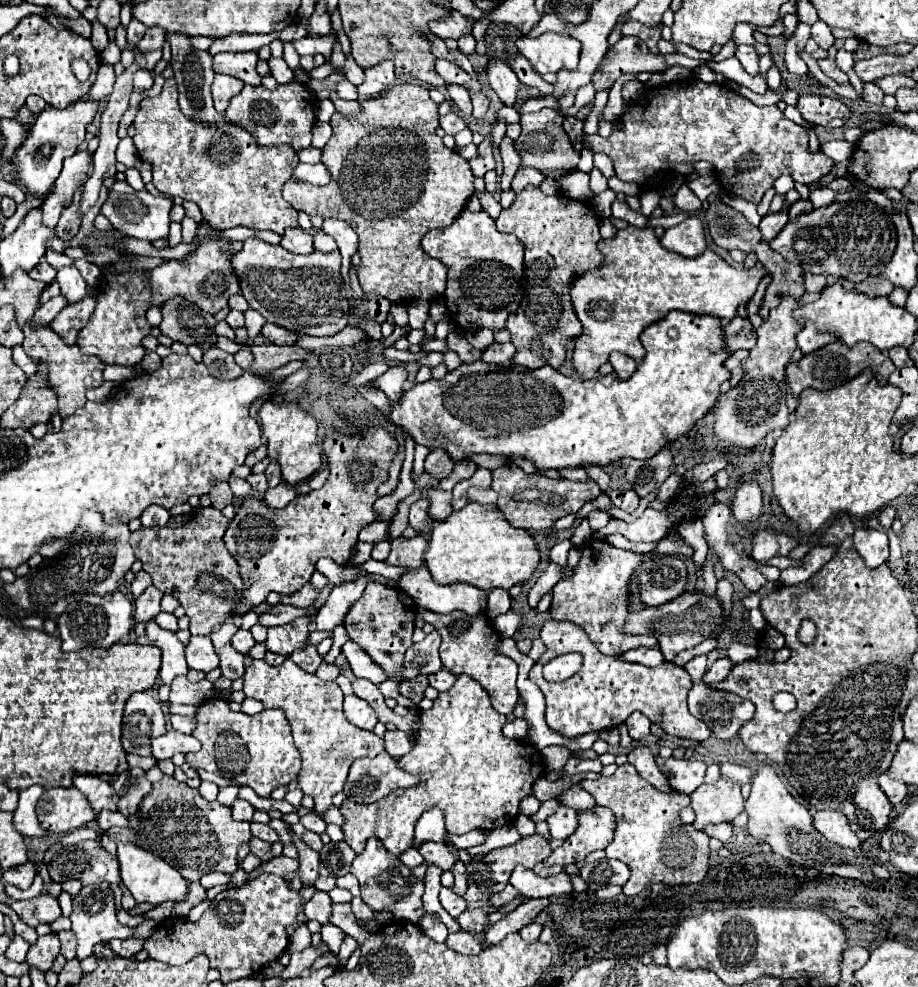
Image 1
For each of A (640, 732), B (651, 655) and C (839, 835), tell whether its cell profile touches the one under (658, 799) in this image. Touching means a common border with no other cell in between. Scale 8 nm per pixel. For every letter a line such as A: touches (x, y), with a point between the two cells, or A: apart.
A: apart
B: apart
C: apart

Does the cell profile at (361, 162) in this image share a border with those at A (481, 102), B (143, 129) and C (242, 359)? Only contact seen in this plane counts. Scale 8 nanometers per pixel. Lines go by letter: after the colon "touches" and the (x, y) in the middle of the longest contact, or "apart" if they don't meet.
A: apart
B: touches (286, 199)
C: apart

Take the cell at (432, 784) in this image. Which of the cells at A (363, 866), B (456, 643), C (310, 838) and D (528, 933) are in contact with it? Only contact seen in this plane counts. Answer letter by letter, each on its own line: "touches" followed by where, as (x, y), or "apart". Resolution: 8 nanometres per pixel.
A: touches (381, 841)
B: touches (485, 691)
C: apart
D: apart

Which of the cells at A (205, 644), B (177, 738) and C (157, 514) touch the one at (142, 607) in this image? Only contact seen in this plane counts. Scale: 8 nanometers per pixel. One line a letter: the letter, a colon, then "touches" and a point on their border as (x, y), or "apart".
A: apart
B: apart
C: apart

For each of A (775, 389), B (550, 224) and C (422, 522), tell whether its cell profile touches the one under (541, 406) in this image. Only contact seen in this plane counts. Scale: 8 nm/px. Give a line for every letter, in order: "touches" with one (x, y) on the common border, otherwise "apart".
A: touches (716, 401)
B: touches (535, 368)
C: apart

